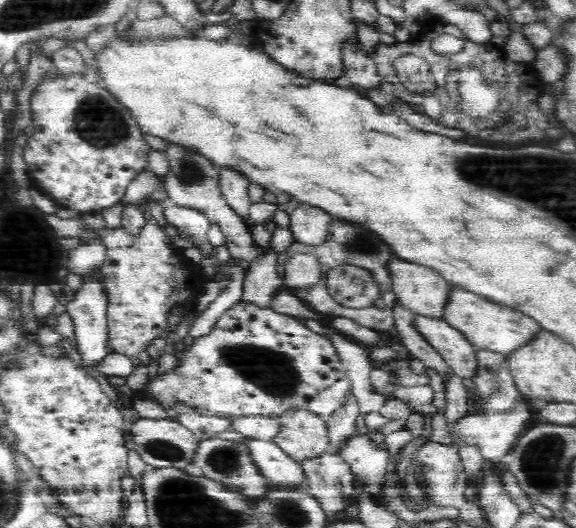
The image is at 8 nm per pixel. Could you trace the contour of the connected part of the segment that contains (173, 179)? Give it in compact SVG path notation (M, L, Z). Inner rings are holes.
M168 142L164 155L164 171L161 179L167 192L167 203L196 210L206 216L210 225L218 226L224 236L224 244L229 248L232 257L242 260L252 260L263 254L251 245L250 227L244 218L226 201L220 187L220 167L201 151L184 146L178 142Z

